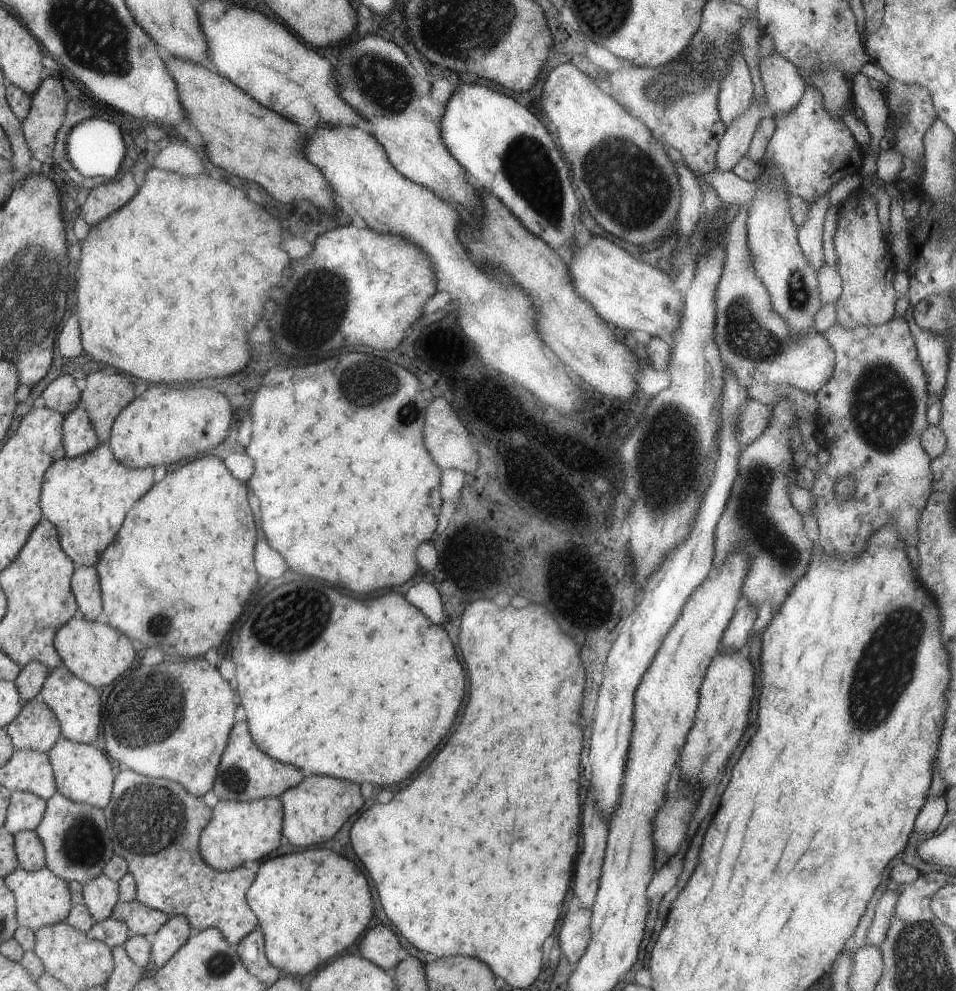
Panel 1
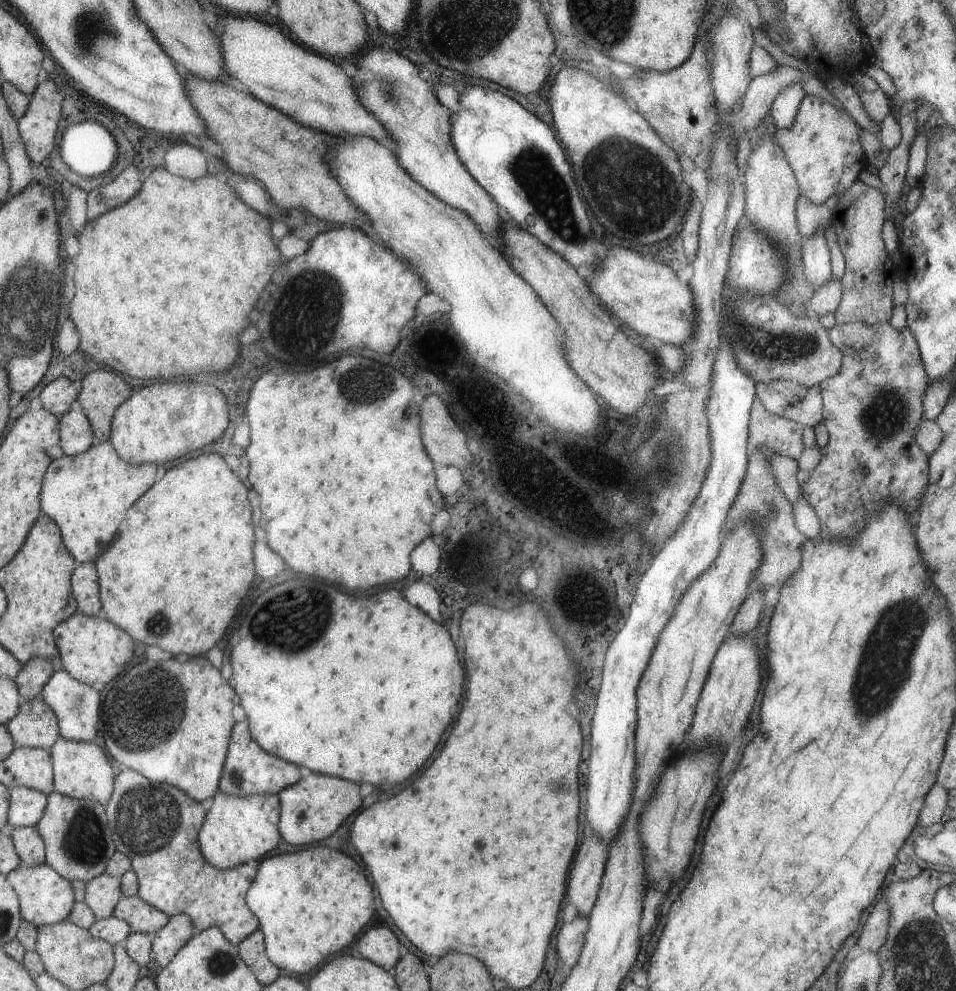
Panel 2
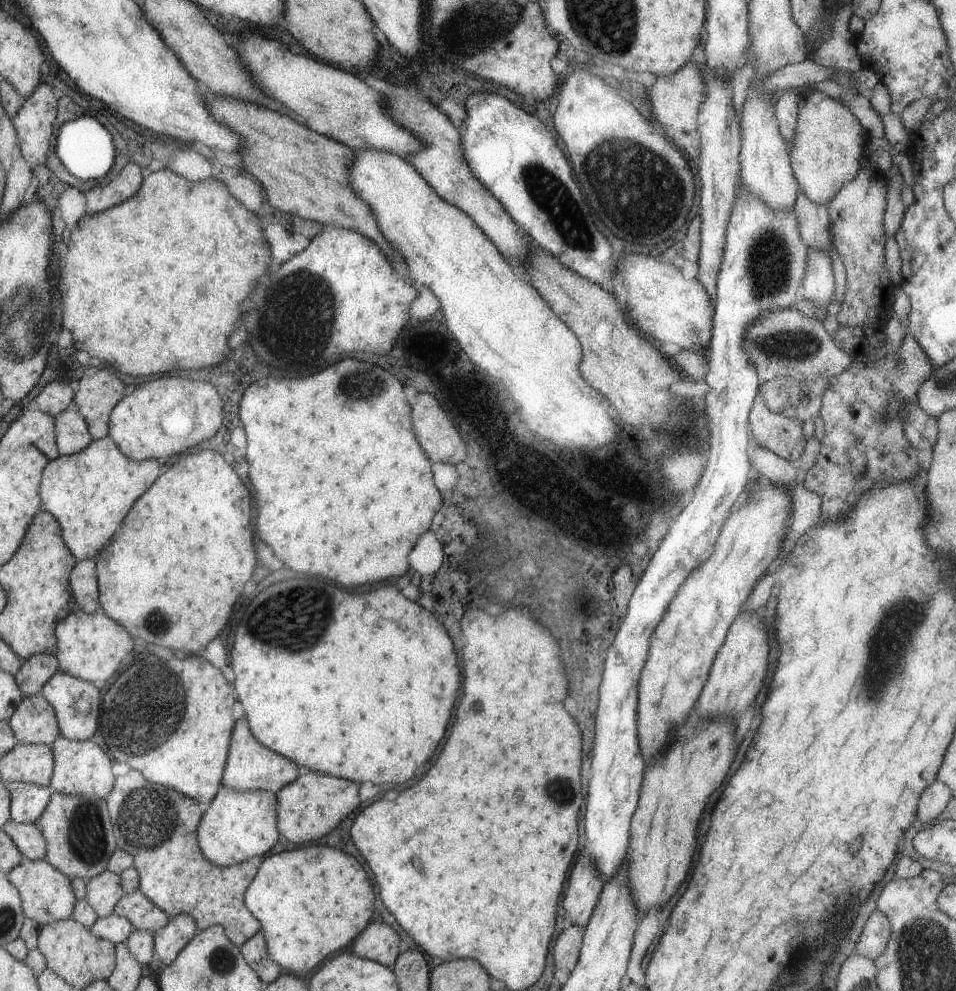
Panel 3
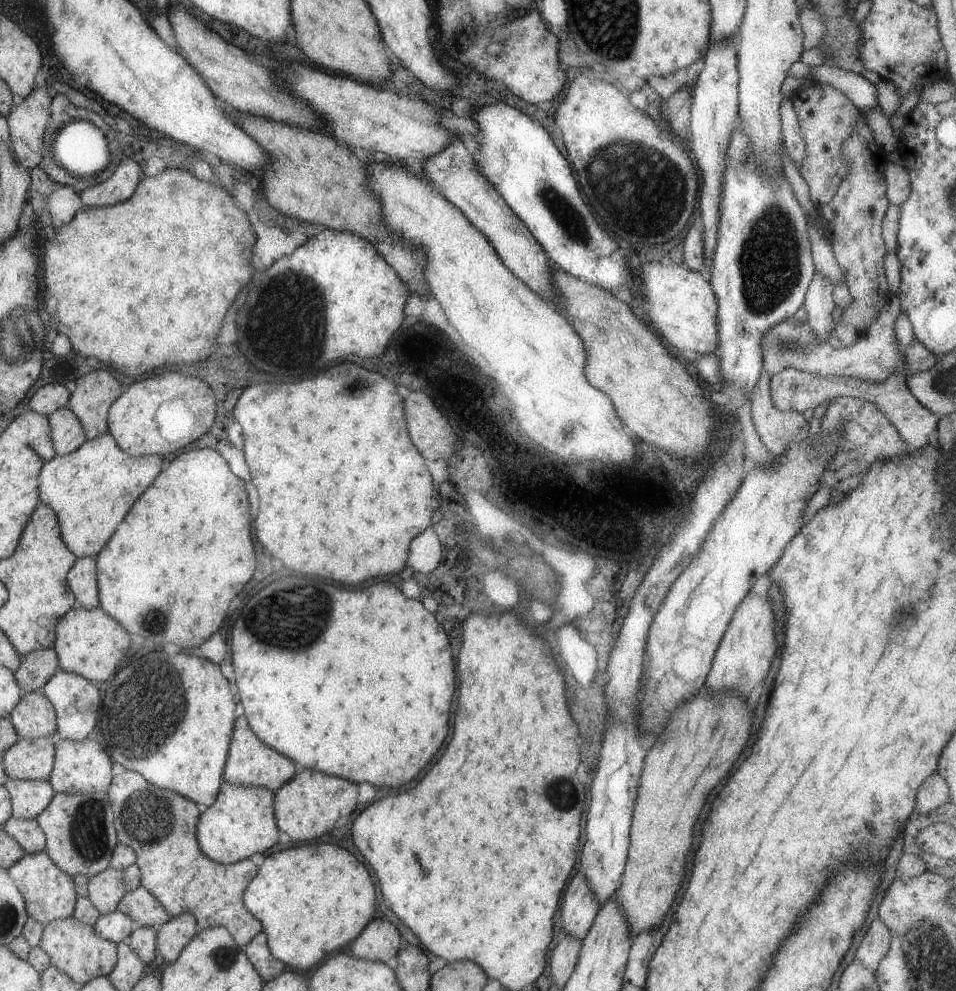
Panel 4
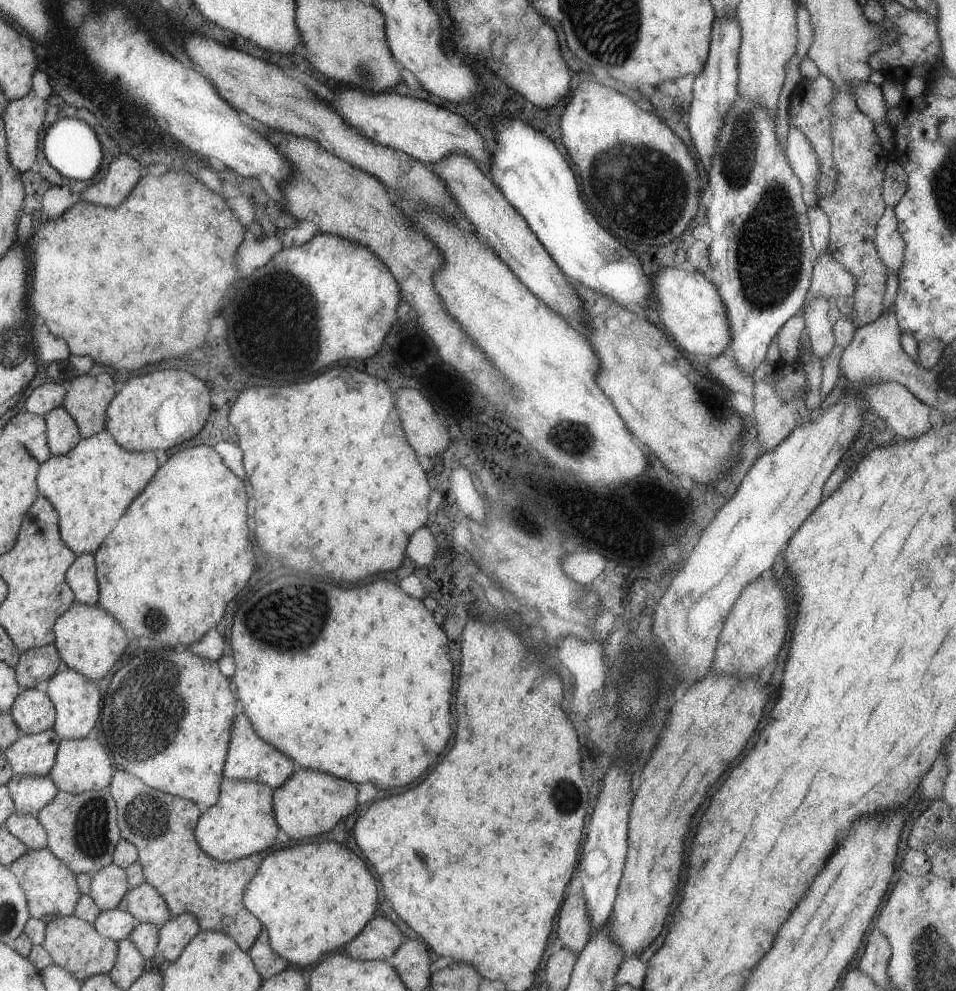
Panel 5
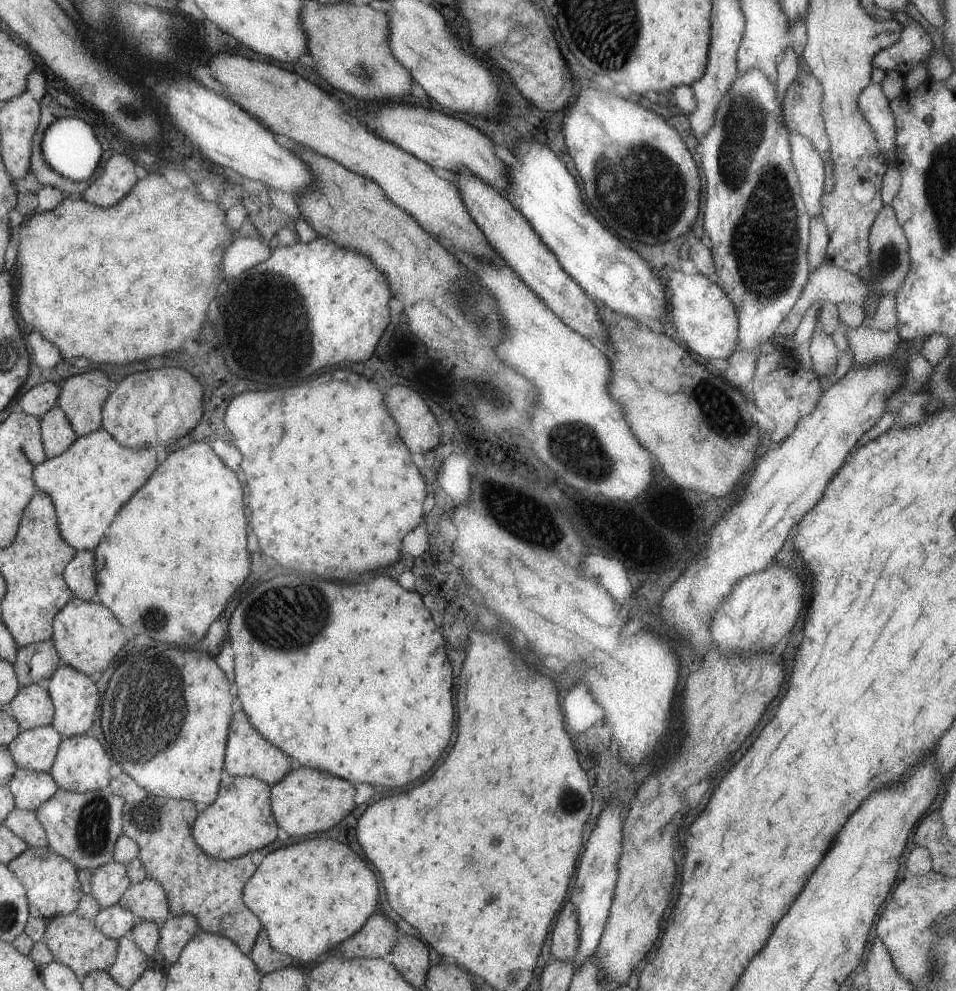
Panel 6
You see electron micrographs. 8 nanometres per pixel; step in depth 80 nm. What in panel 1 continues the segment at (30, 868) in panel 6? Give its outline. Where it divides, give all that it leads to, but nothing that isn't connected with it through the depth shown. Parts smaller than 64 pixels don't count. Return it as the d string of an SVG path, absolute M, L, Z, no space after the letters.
M18 866L3 878L16 902L16 919L19 925L36 930L42 926L63 923L69 909L74 905L68 883L56 877L46 866L36 871L26 871Z

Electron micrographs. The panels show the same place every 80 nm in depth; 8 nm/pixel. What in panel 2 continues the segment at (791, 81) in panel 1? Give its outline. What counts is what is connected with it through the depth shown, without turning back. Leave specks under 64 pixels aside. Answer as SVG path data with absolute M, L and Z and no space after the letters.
M799 81L785 85L769 105L768 113L777 129L786 129L795 118L799 103L805 96Z

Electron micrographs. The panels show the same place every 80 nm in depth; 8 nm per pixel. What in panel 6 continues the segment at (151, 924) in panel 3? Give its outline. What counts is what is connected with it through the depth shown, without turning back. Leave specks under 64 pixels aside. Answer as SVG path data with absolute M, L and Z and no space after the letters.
M143 879L126 888L118 905L131 911L141 921L151 921L161 926L171 917L166 894L153 879Z

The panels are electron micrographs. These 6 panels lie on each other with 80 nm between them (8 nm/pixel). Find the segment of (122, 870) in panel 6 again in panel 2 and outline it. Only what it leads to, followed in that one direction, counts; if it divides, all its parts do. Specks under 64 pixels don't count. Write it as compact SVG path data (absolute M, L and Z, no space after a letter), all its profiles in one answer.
M105 872L87 881L84 886L83 901L96 920L110 917L121 896L120 880Z

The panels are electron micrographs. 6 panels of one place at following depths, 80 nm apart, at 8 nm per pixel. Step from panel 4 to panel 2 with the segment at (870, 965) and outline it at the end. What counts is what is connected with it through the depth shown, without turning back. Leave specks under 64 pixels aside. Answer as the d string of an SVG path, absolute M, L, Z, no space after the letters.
M884 898L874 902L865 924L860 928L856 940L857 946L863 951L875 951L885 942L888 931L889 909Z

